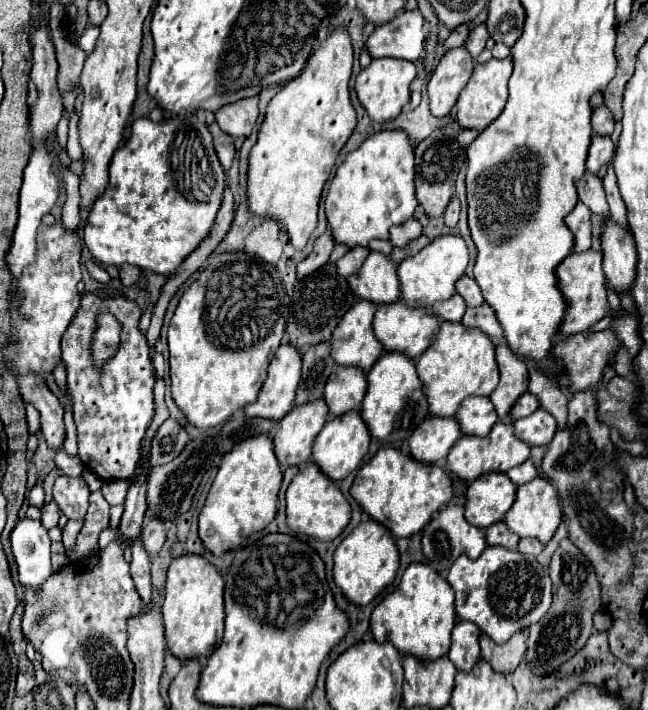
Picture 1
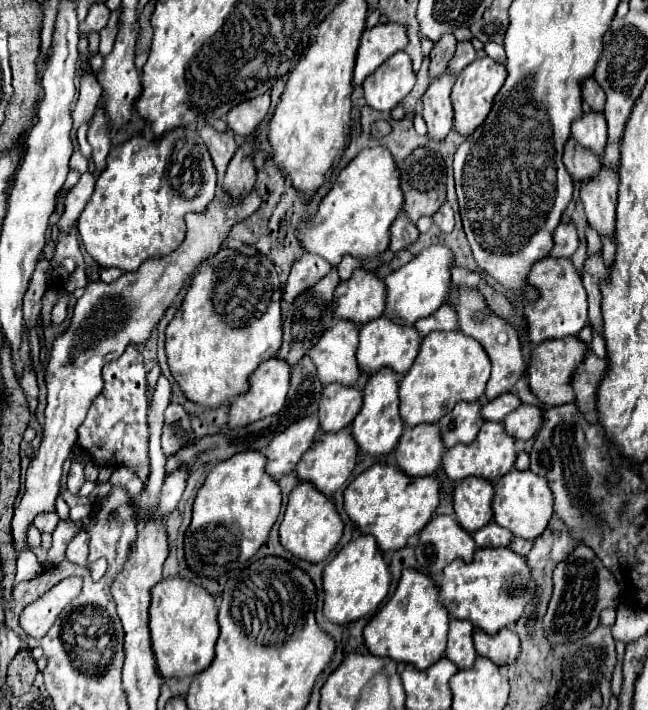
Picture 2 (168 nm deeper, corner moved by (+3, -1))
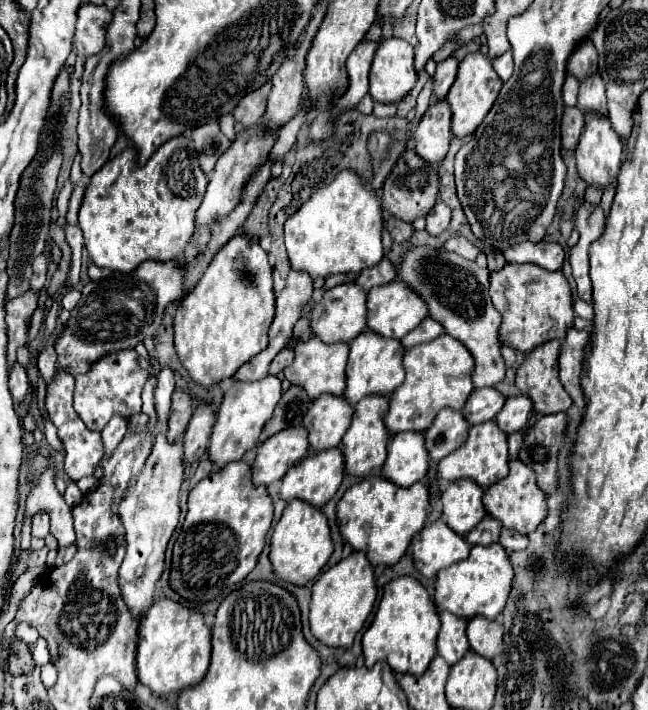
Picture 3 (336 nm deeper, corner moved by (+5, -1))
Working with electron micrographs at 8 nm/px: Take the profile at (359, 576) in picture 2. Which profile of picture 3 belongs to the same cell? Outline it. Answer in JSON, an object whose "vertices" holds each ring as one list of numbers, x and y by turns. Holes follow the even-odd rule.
{"vertices":[[352,552,348,558,340,560,332,568,320,574,312,586,310,602,310,628,312,634,326,646,344,646,348,648,356,632,364,626,370,616,378,590,374,580,374,568,364,552]]}

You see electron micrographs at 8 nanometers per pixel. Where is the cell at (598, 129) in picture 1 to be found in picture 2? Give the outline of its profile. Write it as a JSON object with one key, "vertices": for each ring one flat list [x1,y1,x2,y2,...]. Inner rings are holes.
{"vertices":[[588,76,584,78,582,82,582,100,588,102,588,106,592,110,604,110,604,104,606,104,606,94,604,90,598,86,598,82,594,80,594,76]]}

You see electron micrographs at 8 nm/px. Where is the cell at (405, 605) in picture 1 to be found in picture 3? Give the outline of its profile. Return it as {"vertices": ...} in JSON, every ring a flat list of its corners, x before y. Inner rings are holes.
{"vertices":[[398,576,384,586,384,596,374,614,372,624,362,636,362,650,366,666,378,660,388,662,398,674,422,674,436,656,436,636,440,630,440,616,426,588,412,576]]}

